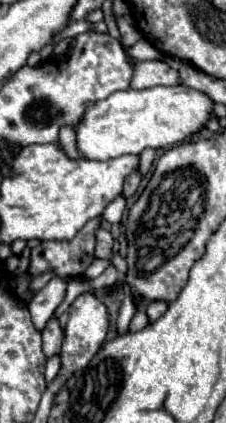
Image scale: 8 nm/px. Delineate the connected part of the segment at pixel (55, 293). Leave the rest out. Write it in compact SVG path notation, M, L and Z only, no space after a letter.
M60 277L50 279L48 285L34 295L34 299L30 301L30 313L38 331L44 329L54 309L64 301L64 295L66 295L66 281Z

